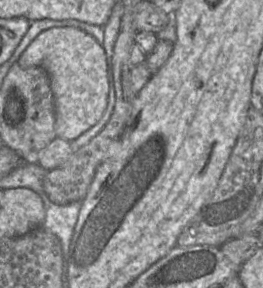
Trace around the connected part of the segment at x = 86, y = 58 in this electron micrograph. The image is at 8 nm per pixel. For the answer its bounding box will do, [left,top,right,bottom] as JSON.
[16,27,109,141]

